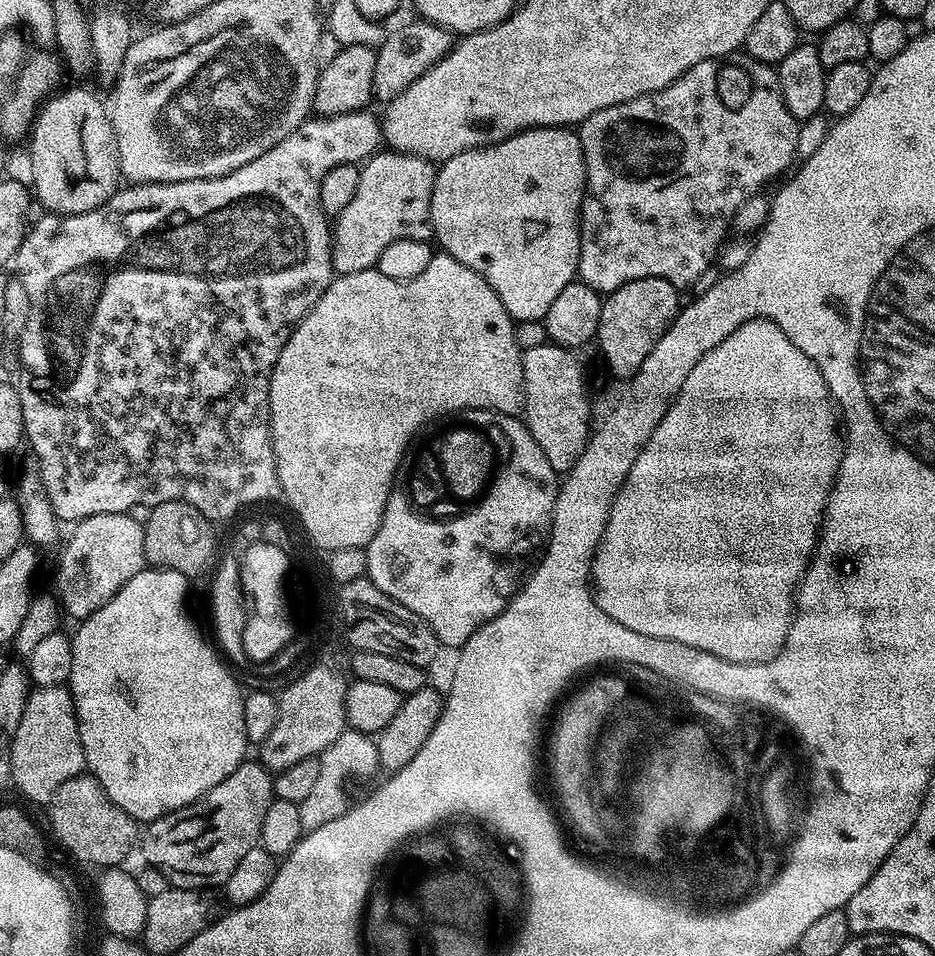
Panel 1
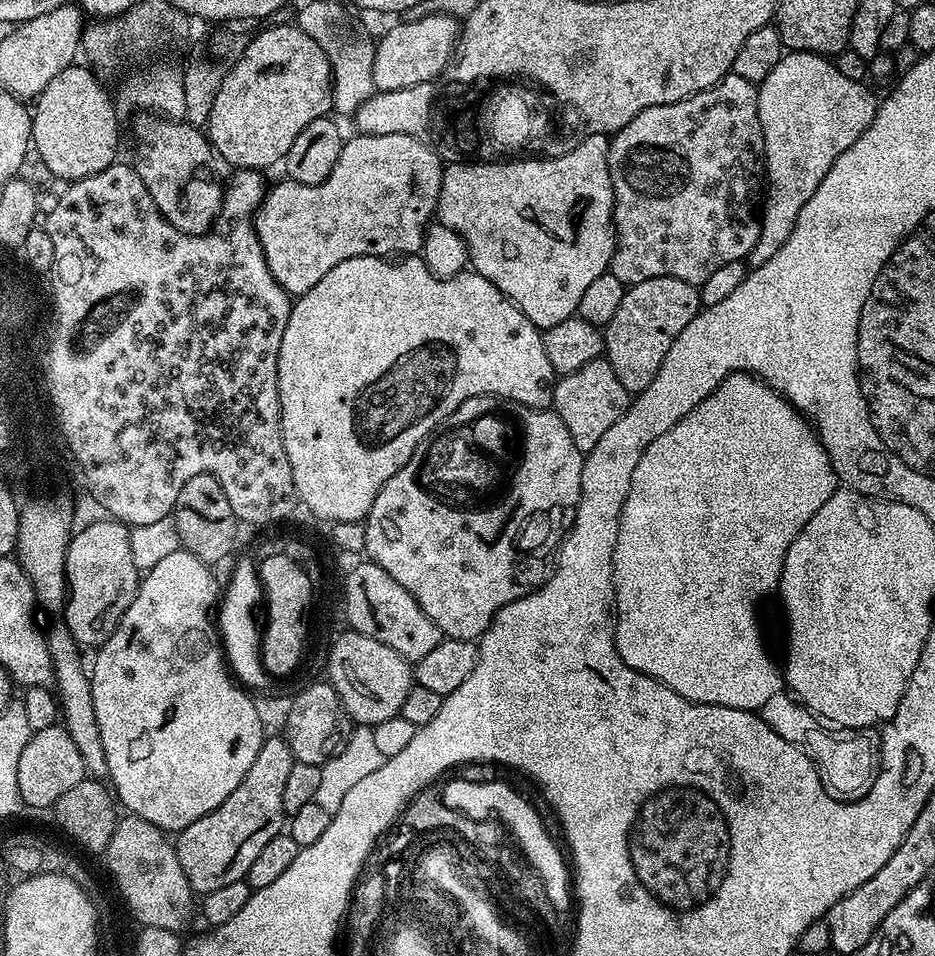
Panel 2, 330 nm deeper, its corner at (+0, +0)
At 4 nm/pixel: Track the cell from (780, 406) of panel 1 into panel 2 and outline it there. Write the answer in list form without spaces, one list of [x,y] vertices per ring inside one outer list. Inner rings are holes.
[[[734,372],[727,376],[714,390],[686,414],[666,434],[654,438],[650,446],[644,447],[642,458],[638,458],[638,466],[634,466],[634,478],[630,478],[630,491],[620,511],[620,525],[616,549],[612,559],[612,591],[614,593],[614,627],[616,629],[616,649],[634,670],[662,682],[674,694],[682,694],[695,704],[713,704],[737,708],[747,712],[756,712],[766,701],[774,698],[782,690],[782,672],[772,661],[764,640],[760,637],[760,624],[756,621],[756,603],[775,589],[780,582],[782,566],[786,562],[786,550],[790,550],[790,542],[802,534],[802,526],[826,506],[828,499],[838,491],[836,472],[832,468],[830,458],[822,446],[813,425],[809,423],[803,412],[799,412],[787,398],[781,396],[775,388],[765,384],[763,380],[750,372]]]

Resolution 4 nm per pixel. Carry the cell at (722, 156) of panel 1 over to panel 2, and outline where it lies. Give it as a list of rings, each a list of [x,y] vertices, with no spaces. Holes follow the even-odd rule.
[[[727,75],[714,86],[702,90],[685,100],[670,102],[662,106],[650,106],[642,110],[622,130],[611,137],[608,146],[608,165],[610,166],[610,182],[614,190],[614,210],[612,220],[616,224],[616,249],[612,255],[611,272],[618,282],[626,286],[646,282],[646,278],[682,278],[682,282],[702,285],[714,270],[721,269],[728,262],[743,261],[751,257],[752,247],[760,240],[760,212],[758,201],[762,196],[762,177],[764,170],[764,135],[758,118],[758,88],[757,85],[746,82],[746,78]]]

